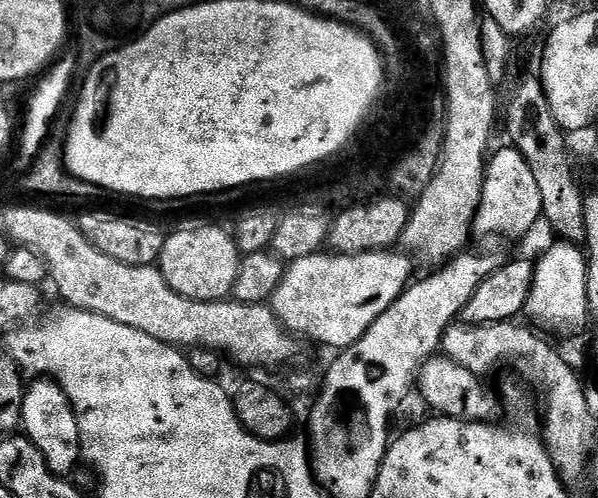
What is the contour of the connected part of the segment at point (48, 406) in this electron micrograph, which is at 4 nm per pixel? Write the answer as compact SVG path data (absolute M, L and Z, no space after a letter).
M37 378L25 390L21 428L42 452L47 469L56 476L69 476L77 463L81 462L80 432L76 413L69 403L68 396L60 385L51 378Z

